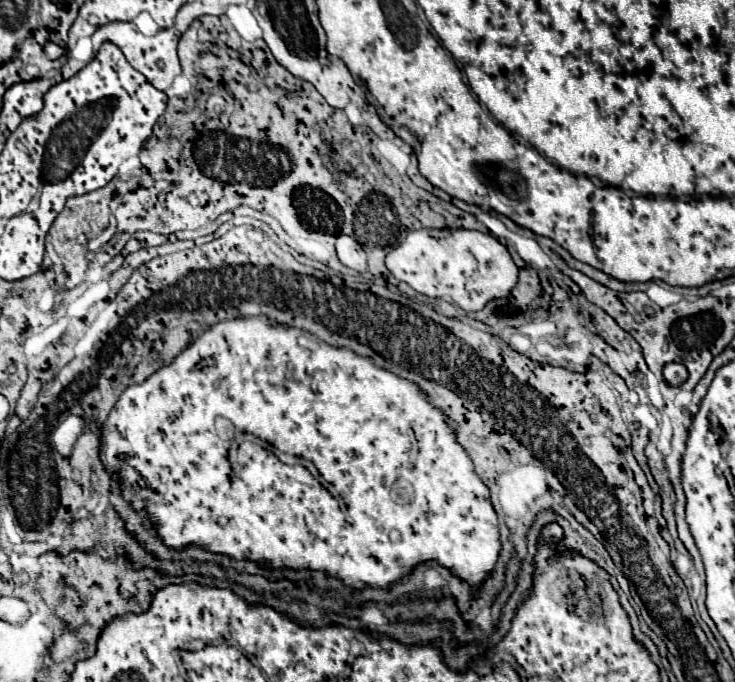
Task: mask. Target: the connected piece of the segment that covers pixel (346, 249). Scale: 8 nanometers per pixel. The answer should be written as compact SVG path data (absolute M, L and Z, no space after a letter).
M340 234L336 238L336 252L338 252L338 258L344 266L356 270L358 274L366 272L366 268L368 268L366 252L362 250L362 246L354 238L350 238L346 234Z

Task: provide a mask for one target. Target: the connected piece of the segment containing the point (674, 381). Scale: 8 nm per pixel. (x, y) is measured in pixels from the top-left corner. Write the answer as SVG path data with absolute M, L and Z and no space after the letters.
M668 364L668 366L664 368L664 378L666 378L666 382L672 384L672 386L682 384L682 382L686 380L686 376L688 376L688 372L686 372L686 368L684 368L682 364Z

